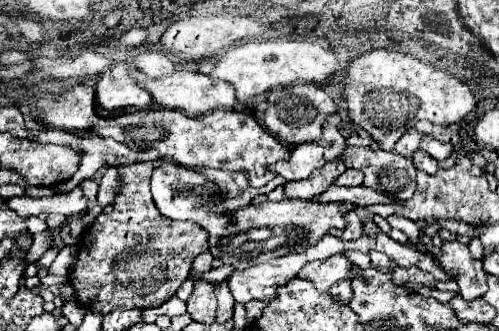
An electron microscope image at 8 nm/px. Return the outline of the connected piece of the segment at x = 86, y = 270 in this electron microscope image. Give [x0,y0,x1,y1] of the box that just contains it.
[69,162,209,314]

